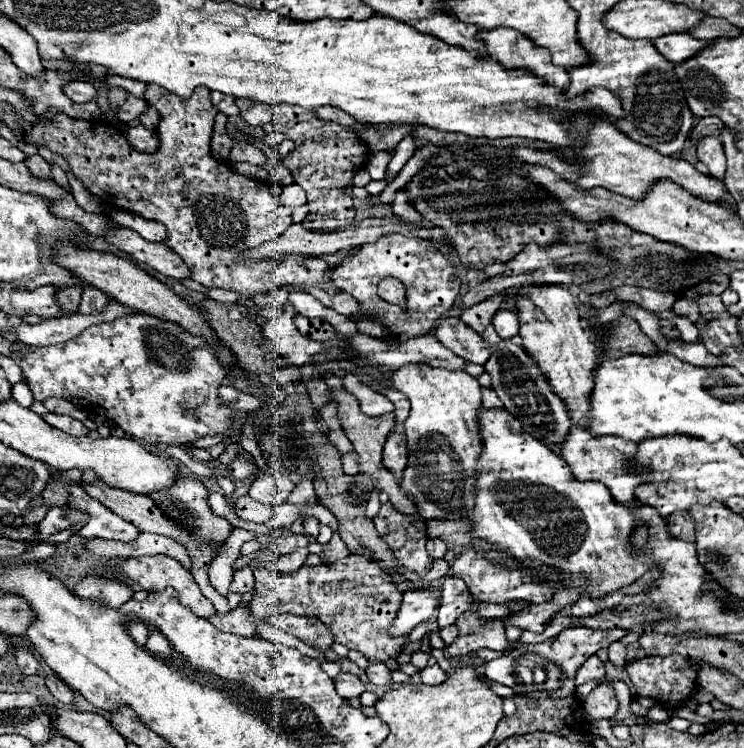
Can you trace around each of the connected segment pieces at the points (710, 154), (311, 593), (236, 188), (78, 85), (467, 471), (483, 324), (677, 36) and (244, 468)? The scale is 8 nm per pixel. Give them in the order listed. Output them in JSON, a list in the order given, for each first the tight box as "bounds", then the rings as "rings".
[{"bounds":[697,137,725,179],"rings":[[[705,137],[697,145],[697,157],[701,163],[705,163],[715,179],[725,177],[725,153],[723,145],[717,137]]]},{"bounds":[249,555,409,663],"rings":[[[347,555],[335,563],[321,563],[315,567],[303,565],[293,573],[279,573],[265,565],[257,565],[253,571],[255,595],[249,603],[249,611],[255,619],[265,621],[281,613],[315,617],[327,625],[335,643],[359,651],[369,661],[381,663],[397,659],[403,645],[409,641],[409,635],[391,637],[391,633],[387,633],[395,611],[399,611],[399,601],[403,601],[403,593],[393,585],[391,577],[365,555]]]},{"bounds":[23,85,331,297],"rings":[[[147,85],[145,99],[149,106],[158,110],[161,120],[156,129],[160,146],[155,153],[135,151],[129,145],[129,141],[123,139],[123,133],[117,131],[117,127],[107,125],[105,121],[91,123],[85,119],[67,117],[63,113],[59,115],[43,113],[41,117],[47,121],[45,123],[35,121],[33,129],[29,133],[23,133],[23,141],[35,147],[47,147],[51,153],[65,157],[69,163],[69,171],[83,181],[89,193],[97,195],[99,199],[119,209],[125,209],[129,213],[141,215],[145,219],[161,221],[169,233],[169,239],[165,243],[171,249],[175,249],[175,253],[191,269],[191,279],[205,287],[229,289],[243,297],[253,297],[257,293],[267,293],[279,287],[287,287],[289,291],[307,291],[309,287],[321,287],[321,289],[329,287],[331,275],[327,263],[321,257],[289,255],[285,257],[285,261],[257,261],[257,263],[249,263],[241,259],[247,249],[283,235],[291,225],[291,209],[283,207],[279,201],[281,187],[237,175],[227,165],[217,163],[211,157],[209,143],[211,143],[217,109],[213,107],[209,93],[211,93],[209,89],[199,87],[191,97],[183,99],[179,95],[171,95],[167,89],[159,85]]]},{"bounds":[65,81,97,103],"rings":[[[71,81],[69,85],[65,85],[65,93],[75,103],[87,103],[95,99],[97,89],[91,81]]]},{"bounds":[391,365,481,519],"rings":[[[405,365],[391,375],[395,389],[407,395],[411,401],[411,413],[405,421],[409,463],[399,481],[401,489],[413,495],[417,511],[423,519],[463,519],[471,513],[475,501],[475,477],[477,459],[481,449],[479,441],[479,409],[481,409],[481,385],[475,377],[463,371],[433,369],[429,365]]]},{"bounds":[463,293,503,333],"rings":[[[503,293],[489,297],[489,299],[473,305],[471,309],[465,309],[463,311],[463,323],[469,325],[471,329],[475,329],[477,333],[483,333],[487,329],[487,325],[491,323],[495,311],[499,309],[501,301],[503,301]]]},{"bounds":[653,33,711,63],"rings":[[[673,33],[673,35],[665,35],[665,37],[655,39],[653,45],[669,61],[683,63],[683,61],[695,57],[695,53],[699,53],[699,49],[705,49],[711,43],[703,41],[703,39],[695,39],[689,33]]]},{"bounds":[229,459,255,479],"rings":[[[235,459],[231,465],[229,465],[229,473],[235,477],[235,479],[245,479],[247,475],[255,475],[255,467],[243,459]]]}]

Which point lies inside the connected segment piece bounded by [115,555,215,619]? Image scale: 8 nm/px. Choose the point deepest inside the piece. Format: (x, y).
(154, 573)

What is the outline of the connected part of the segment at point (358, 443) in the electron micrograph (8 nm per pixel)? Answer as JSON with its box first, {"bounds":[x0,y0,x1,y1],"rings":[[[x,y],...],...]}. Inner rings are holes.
{"bounds":[327,375,395,475],"rings":[[[335,375],[335,381],[333,381],[333,383],[327,383],[327,387],[329,387],[329,391],[331,391],[333,401],[337,403],[339,423],[341,423],[345,435],[349,437],[349,441],[351,441],[353,447],[355,447],[361,473],[371,475],[371,473],[375,473],[375,471],[385,469],[385,467],[383,467],[383,461],[381,461],[381,453],[383,453],[383,445],[385,445],[387,435],[389,435],[389,433],[393,431],[393,427],[395,427],[395,413],[385,413],[385,415],[379,415],[379,417],[367,417],[367,415],[363,415],[361,409],[359,409],[357,397],[345,391],[343,381],[341,381],[337,375]]]}

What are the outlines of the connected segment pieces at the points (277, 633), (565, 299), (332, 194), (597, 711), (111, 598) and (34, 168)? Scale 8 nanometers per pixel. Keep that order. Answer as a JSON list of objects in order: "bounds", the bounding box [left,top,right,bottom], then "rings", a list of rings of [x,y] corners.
[{"bounds":[257,623,325,661],"rings":[[[260,623],[257,625],[257,633],[261,634],[263,639],[271,641],[271,643],[281,643],[285,646],[296,648],[301,654],[309,656],[317,661],[325,660],[325,656],[320,651],[308,646],[297,637],[286,633],[278,627],[271,626],[267,623]]]},{"bounds":[517,285,597,429],"rings":[[[523,285],[519,289],[517,315],[523,349],[535,363],[539,363],[539,371],[549,381],[553,393],[567,405],[573,425],[587,429],[587,397],[591,397],[593,389],[591,371],[595,371],[597,347],[587,329],[581,327],[581,317],[571,293],[559,285]]]},{"bounds":[277,105,367,231],"rings":[[[283,105],[283,113],[279,111],[277,119],[283,119],[277,121],[277,129],[287,133],[287,137],[297,145],[295,151],[283,159],[283,165],[291,171],[295,183],[307,193],[309,213],[303,221],[303,227],[309,231],[337,231],[347,227],[354,220],[356,212],[349,209],[349,197],[345,197],[345,189],[349,187],[353,173],[365,165],[367,145],[343,125],[333,121],[321,125],[315,111],[309,109]]]},{"bounds":[583,683,617,719],"rings":[[[599,683],[583,701],[583,709],[593,719],[611,719],[617,713],[617,705],[615,689],[609,683]]]},{"bounds":[75,575,133,607],"rings":[[[87,575],[83,577],[77,585],[75,585],[75,595],[79,595],[81,599],[89,599],[89,601],[97,601],[101,605],[107,607],[121,607],[125,601],[129,601],[133,597],[133,587],[123,585],[121,581],[115,579],[105,579],[105,577],[93,577]]]},{"bounds":[25,155,51,179],"rings":[[[39,155],[29,157],[29,159],[25,159],[25,165],[31,169],[31,173],[35,173],[35,177],[51,179],[51,167],[43,157],[39,157]]]}]

